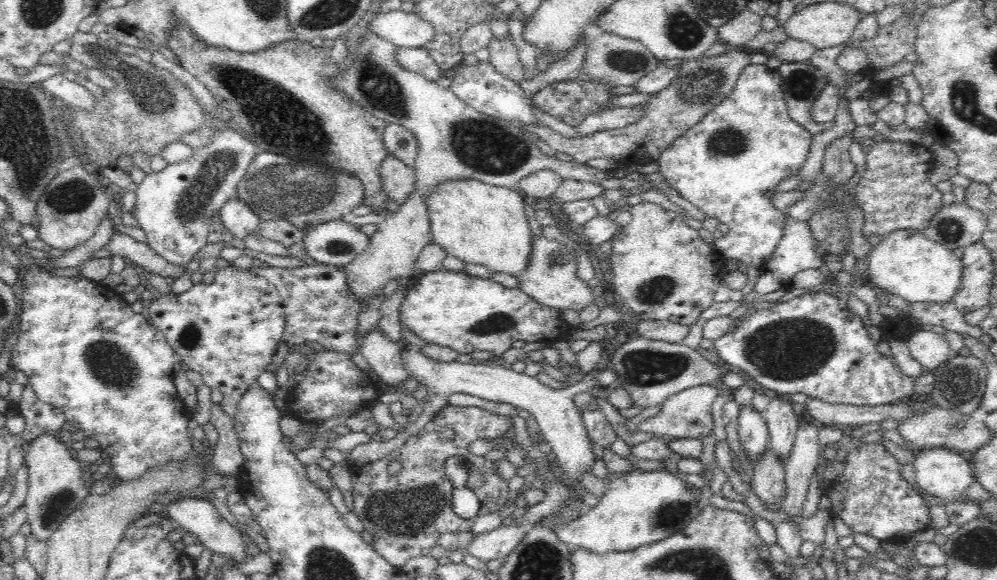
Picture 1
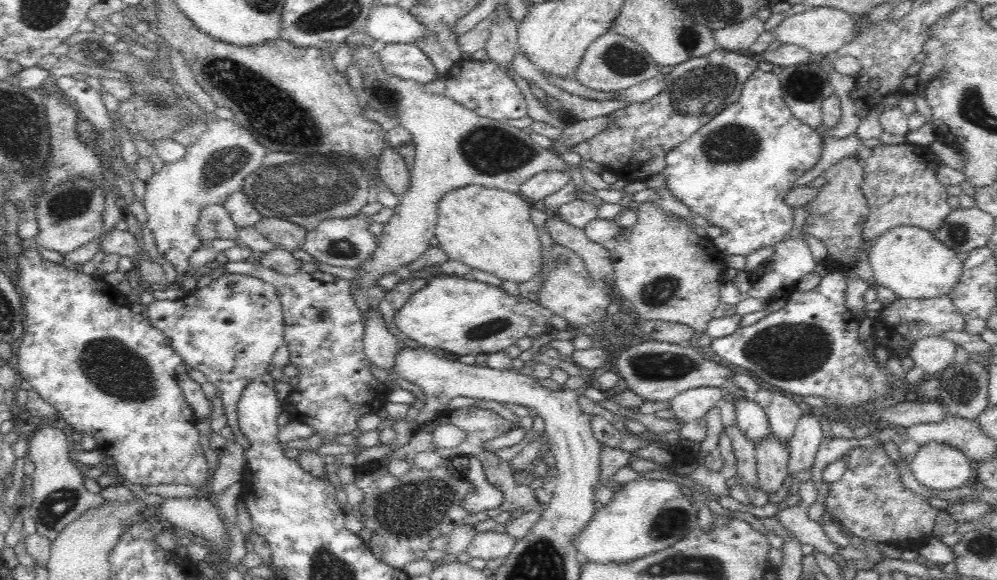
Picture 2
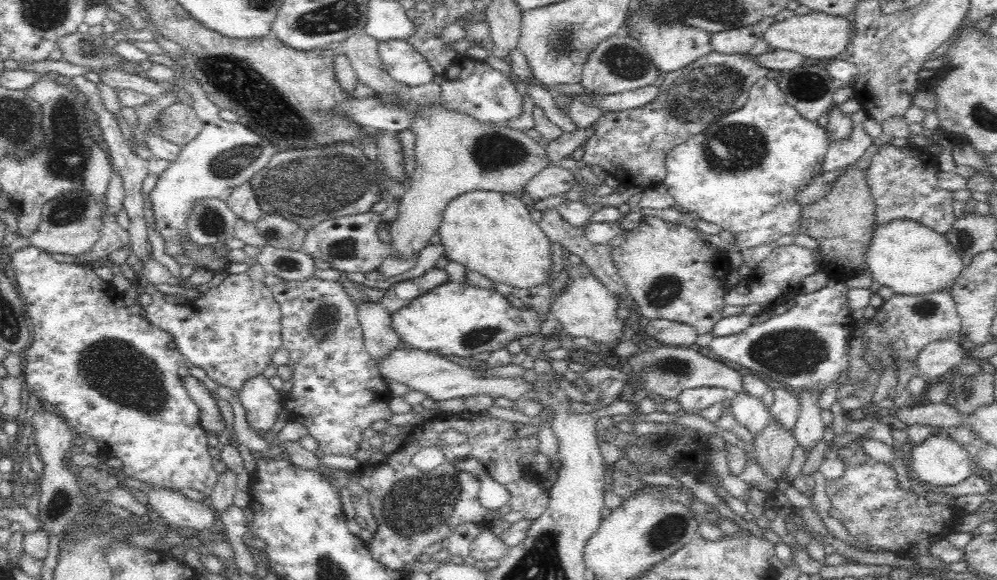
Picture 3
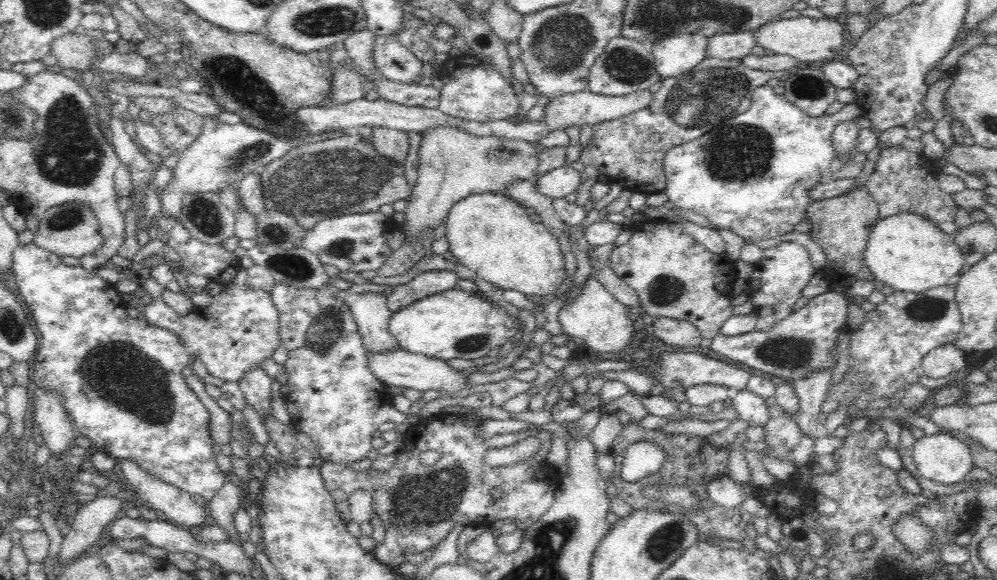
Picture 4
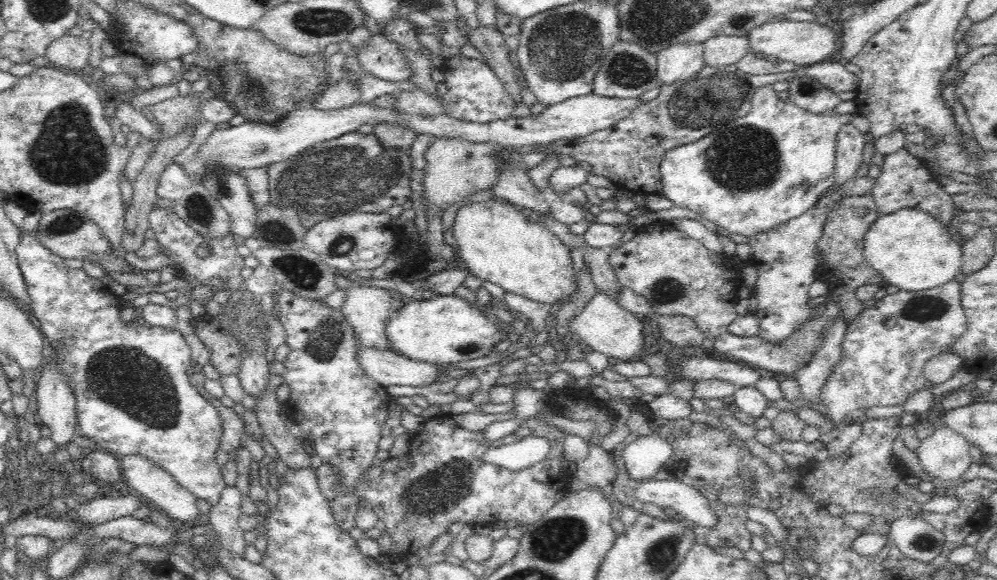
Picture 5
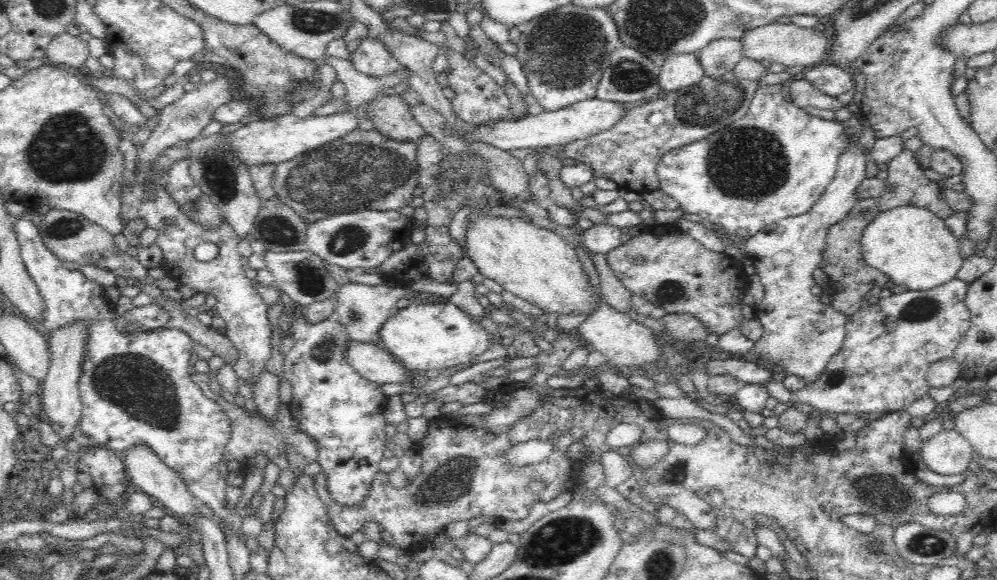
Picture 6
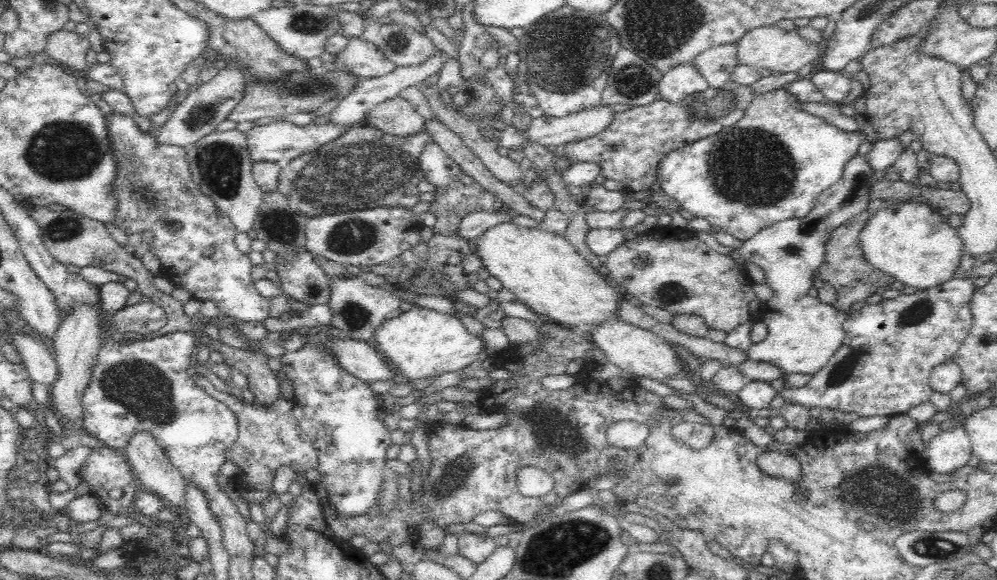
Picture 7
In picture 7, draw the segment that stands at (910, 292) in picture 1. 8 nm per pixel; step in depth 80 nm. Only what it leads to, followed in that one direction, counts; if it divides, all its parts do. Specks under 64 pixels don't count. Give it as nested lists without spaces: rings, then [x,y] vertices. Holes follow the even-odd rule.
[[[916,201],[886,202],[862,228],[859,243],[874,269],[920,291],[953,280],[963,257],[962,239],[958,229],[948,223],[948,217]]]

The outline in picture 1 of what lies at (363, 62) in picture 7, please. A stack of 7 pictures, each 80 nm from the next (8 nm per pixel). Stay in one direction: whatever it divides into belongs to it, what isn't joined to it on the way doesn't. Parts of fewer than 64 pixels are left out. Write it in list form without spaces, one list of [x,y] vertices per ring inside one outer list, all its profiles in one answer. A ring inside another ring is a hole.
[[[394,46],[394,48],[395,52],[392,57],[404,71],[420,74],[420,76],[429,81],[440,78],[440,67],[438,67],[424,47],[404,48],[402,46]]]

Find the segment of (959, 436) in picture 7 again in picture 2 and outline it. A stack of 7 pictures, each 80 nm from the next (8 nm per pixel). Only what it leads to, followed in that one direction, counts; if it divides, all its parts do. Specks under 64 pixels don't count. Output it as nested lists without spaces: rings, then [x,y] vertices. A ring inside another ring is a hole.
[[[930,443],[918,449],[910,467],[920,484],[934,490],[950,490],[972,480],[975,465],[955,446]]]

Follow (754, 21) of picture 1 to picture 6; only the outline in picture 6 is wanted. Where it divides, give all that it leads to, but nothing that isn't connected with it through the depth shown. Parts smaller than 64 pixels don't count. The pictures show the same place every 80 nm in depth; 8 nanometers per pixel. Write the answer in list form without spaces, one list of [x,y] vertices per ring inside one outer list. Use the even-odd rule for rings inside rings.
[[[720,39],[707,44],[697,54],[706,77],[712,81],[721,81],[726,73],[732,73],[742,58],[742,41],[738,39]]]

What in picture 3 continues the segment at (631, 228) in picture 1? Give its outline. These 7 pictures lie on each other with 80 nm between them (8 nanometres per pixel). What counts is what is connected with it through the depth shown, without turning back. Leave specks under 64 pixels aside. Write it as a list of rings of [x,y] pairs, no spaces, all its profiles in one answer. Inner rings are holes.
[[[654,216],[643,217],[636,228],[624,234],[625,241],[611,250],[611,260],[632,298],[632,307],[637,307],[648,322],[656,319],[678,321],[693,326],[700,336],[712,333],[725,317],[723,310],[728,305],[725,303],[728,290],[725,280],[730,275],[729,256],[715,253],[690,227]]]

